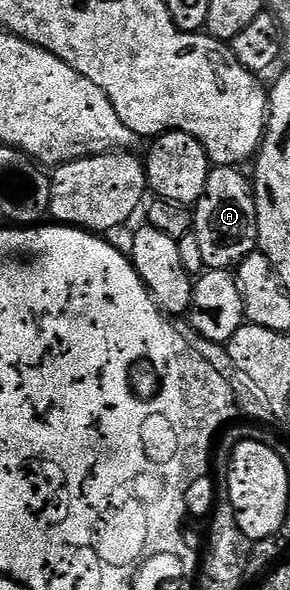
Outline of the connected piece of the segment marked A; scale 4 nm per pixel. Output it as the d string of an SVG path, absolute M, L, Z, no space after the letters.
M212 166L209 177L205 181L205 193L193 205L195 226L193 233L201 248L201 261L209 271L231 271L238 268L239 262L249 257L259 246L259 230L257 229L257 201L252 180L242 175L238 166Z

